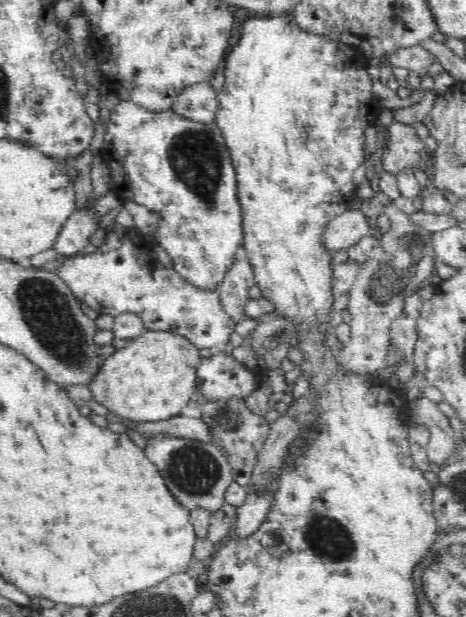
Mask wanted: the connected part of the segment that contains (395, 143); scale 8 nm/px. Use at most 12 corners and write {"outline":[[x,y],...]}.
{"outline":[[412,125],[388,130],[383,166],[419,171],[426,147]]}

